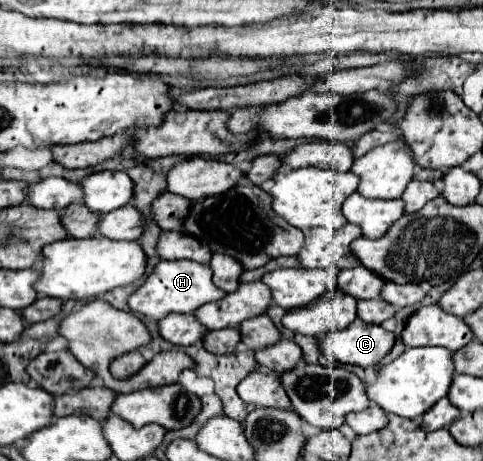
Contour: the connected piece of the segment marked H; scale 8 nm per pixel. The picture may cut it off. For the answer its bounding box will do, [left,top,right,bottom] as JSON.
[128,260,226,320]

